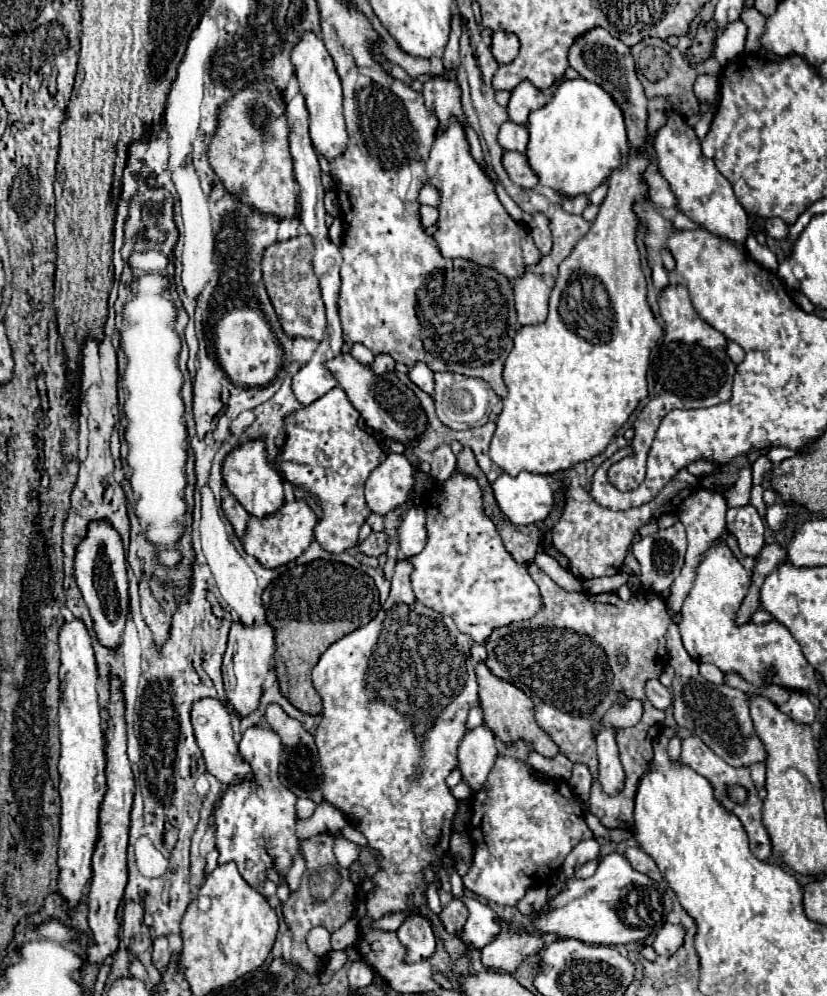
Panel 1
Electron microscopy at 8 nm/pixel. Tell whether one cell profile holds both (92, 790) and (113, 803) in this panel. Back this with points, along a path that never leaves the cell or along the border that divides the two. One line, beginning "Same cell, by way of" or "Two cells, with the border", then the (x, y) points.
Two cells, with the border (91, 880), (91, 859), (97, 839), (99, 838), (100, 806), (107, 788), (105, 777), (105, 743)

